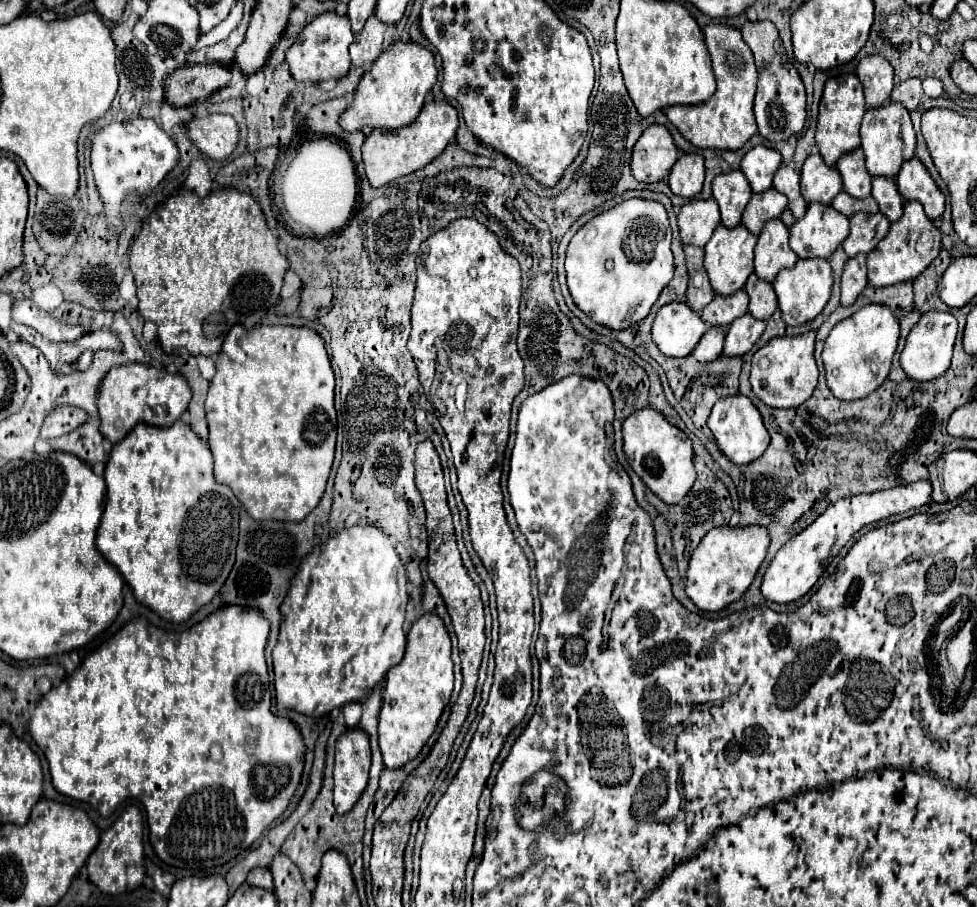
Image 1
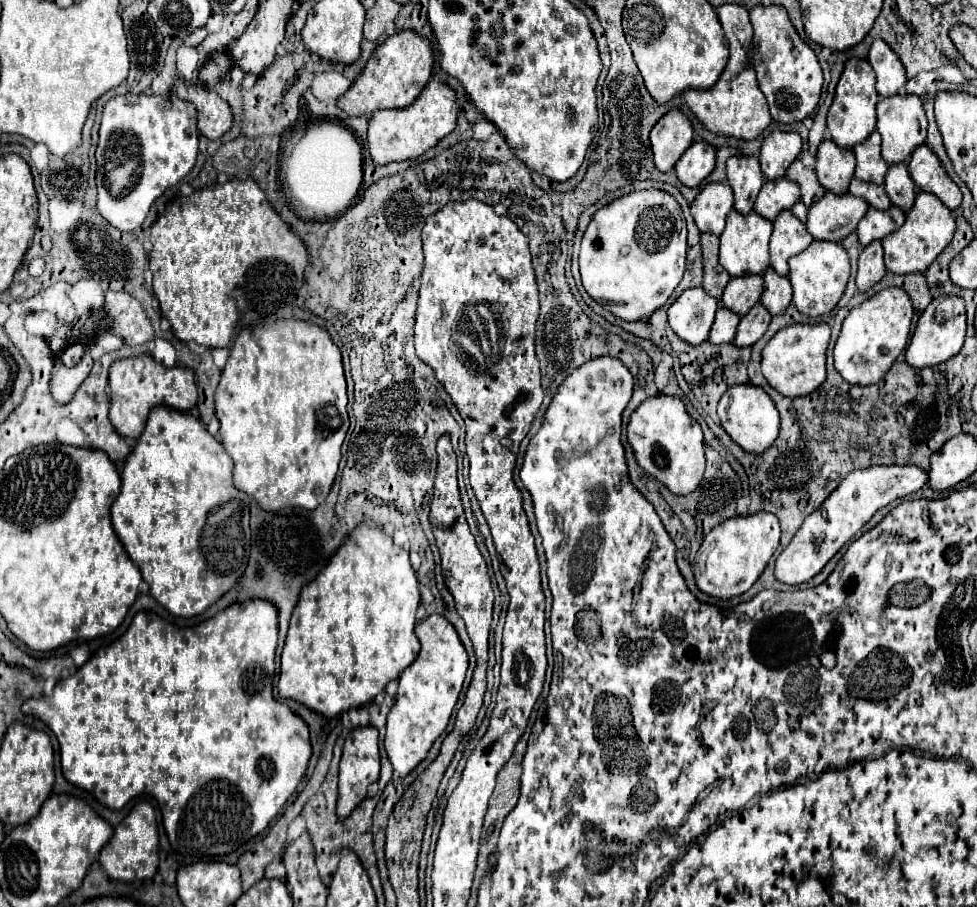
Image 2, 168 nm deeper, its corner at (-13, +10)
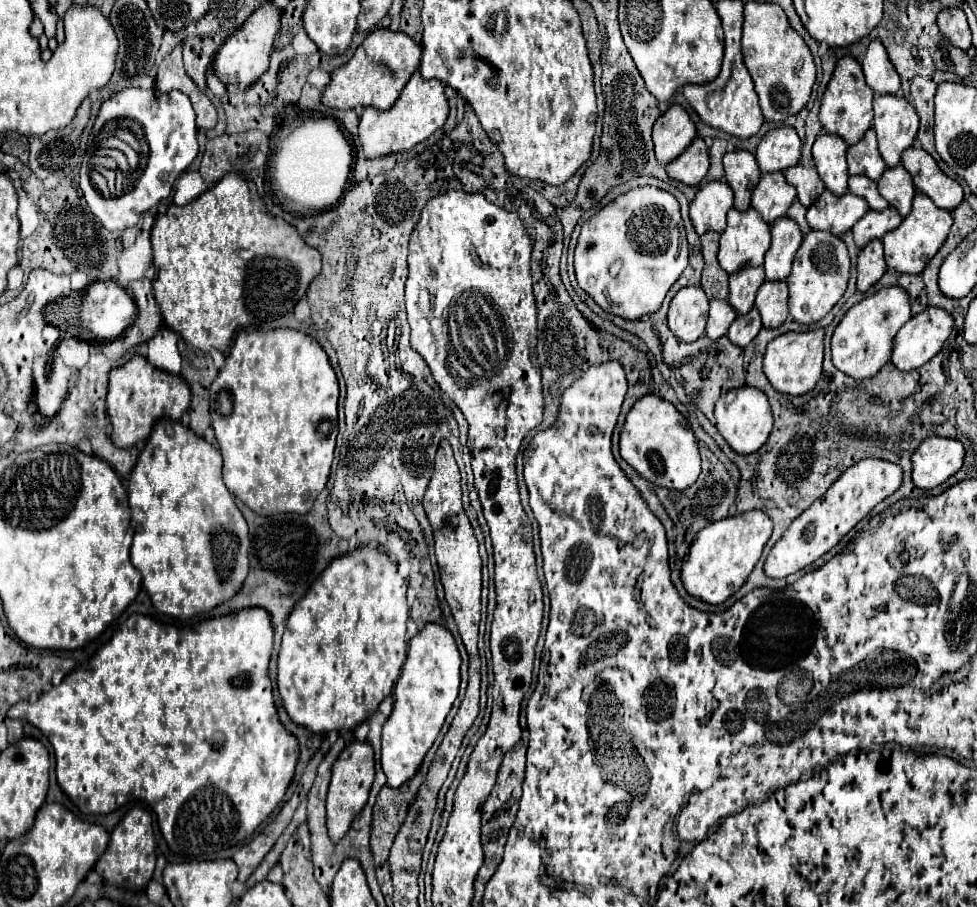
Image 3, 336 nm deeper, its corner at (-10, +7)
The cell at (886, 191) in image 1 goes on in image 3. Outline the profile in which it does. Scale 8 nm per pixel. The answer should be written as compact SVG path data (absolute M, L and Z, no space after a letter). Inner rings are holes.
M902 165L888 167L884 171L884 175L878 179L878 191L890 203L890 207L898 209L902 217L910 213L916 189L914 189L910 173Z

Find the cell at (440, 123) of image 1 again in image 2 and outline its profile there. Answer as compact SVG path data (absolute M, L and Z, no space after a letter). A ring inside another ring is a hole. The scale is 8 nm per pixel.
M429 80L425 94L421 94L409 108L403 110L377 110L369 120L369 152L375 164L403 162L423 156L439 140L449 136L459 116L457 94L443 82Z

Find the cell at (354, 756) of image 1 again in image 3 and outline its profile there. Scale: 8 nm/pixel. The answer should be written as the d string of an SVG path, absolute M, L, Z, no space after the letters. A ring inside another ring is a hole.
M352 741L336 759L332 767L332 781L328 787L328 801L326 801L326 827L328 837L338 843L346 831L350 829L352 819L362 811L362 807L368 801L368 793L374 781L374 751L370 743L358 743Z

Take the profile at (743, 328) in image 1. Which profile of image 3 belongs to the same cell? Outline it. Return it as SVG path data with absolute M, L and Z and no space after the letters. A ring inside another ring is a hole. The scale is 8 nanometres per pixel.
M752 309L748 315L738 315L734 319L734 323L728 329L728 339L738 345L738 347L746 347L762 329L762 321L760 321L760 313L756 309Z

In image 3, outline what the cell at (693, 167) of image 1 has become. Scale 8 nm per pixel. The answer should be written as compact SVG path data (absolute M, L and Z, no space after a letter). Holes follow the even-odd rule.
M696 137L680 157L676 157L672 163L666 165L666 171L672 179L680 183L698 185L708 173L708 147L704 139Z

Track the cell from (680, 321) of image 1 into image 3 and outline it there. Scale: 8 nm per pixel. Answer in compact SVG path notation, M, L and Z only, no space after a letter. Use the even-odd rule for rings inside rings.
M684 287L676 293L668 311L668 325L678 339L690 343L704 333L708 297L700 287Z

